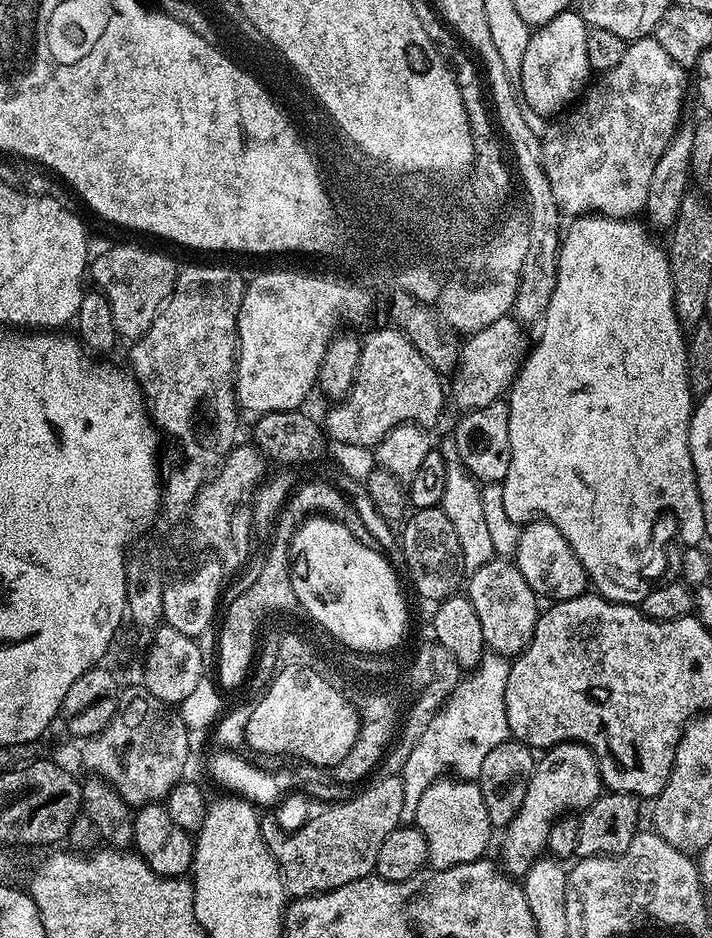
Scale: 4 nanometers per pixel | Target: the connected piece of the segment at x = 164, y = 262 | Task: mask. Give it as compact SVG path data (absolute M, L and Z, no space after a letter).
M120 244L90 264L90 276L96 279L95 287L110 302L110 314L114 314L114 326L121 337L139 338L150 330L156 315L172 295L176 284L178 264L160 252L148 248L135 248L132 244Z

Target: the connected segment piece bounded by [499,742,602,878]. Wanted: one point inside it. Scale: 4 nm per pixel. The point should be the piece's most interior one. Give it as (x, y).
(567, 777)

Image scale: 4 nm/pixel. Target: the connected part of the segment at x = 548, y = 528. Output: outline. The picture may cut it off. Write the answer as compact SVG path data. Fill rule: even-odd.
M536 518L533 524L523 525L519 529L519 540L514 555L516 569L526 578L526 582L536 591L537 597L558 600L573 600L589 591L590 581L582 562L574 554L570 542L562 538L558 526L549 520Z

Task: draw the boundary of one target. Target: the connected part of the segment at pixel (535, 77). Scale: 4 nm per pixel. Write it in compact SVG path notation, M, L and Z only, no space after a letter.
M576 10L555 16L549 24L539 25L529 35L526 56L522 58L522 66L518 73L518 92L523 103L525 105L528 103L538 115L555 117L563 113L569 105L579 101L582 93L589 87L587 37L584 19Z

